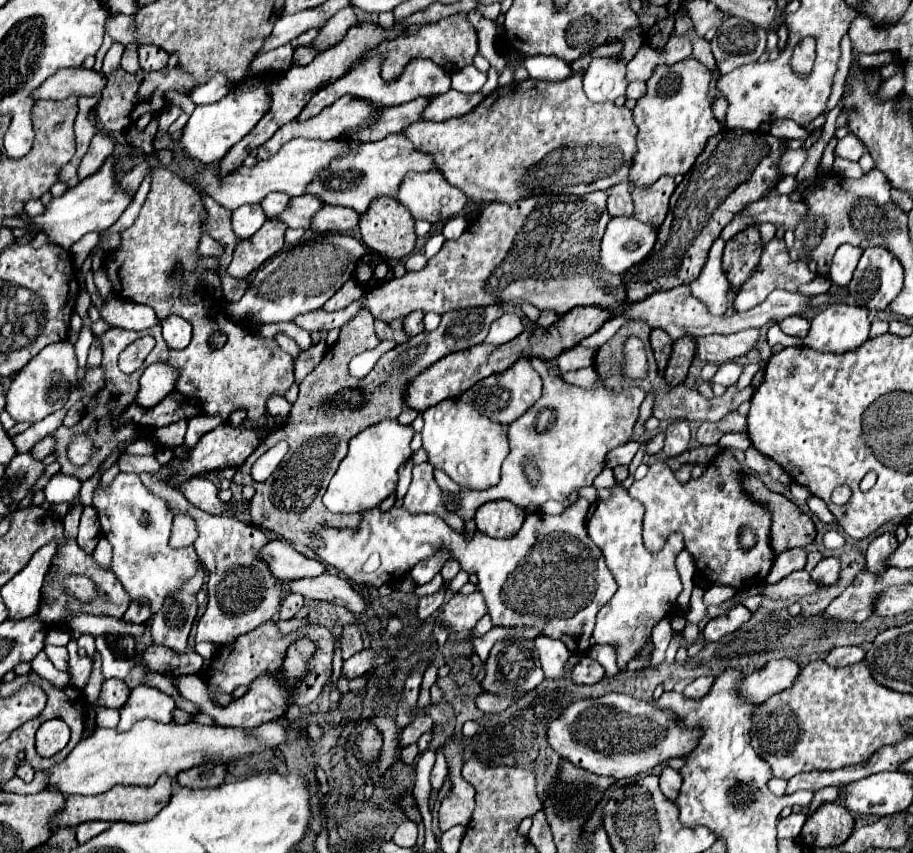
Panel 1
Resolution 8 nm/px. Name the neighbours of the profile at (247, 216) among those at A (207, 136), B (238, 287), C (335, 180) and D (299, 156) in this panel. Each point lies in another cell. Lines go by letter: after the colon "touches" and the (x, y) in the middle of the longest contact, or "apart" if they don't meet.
A: apart
B: apart
C: apart
D: touches (245, 204)

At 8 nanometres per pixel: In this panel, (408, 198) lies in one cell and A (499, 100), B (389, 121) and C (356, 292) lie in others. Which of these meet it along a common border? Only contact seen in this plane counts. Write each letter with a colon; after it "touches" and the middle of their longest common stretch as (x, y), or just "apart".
A: touches (452, 184)
B: apart
C: apart

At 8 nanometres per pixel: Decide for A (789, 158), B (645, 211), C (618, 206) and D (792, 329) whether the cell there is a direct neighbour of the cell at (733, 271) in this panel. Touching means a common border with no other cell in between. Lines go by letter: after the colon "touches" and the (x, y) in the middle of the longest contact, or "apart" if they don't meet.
A: apart
B: apart
C: apart
D: apart

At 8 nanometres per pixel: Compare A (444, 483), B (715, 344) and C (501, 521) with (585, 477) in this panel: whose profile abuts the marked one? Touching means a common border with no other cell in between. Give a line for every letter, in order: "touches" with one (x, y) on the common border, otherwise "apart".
A: touches (451, 493)
B: apart
C: touches (497, 499)

